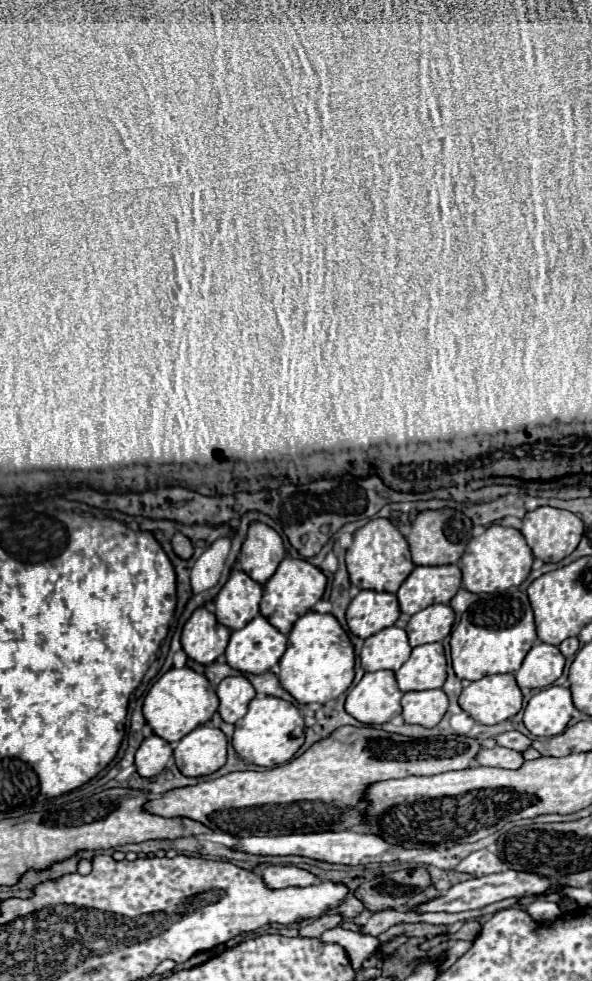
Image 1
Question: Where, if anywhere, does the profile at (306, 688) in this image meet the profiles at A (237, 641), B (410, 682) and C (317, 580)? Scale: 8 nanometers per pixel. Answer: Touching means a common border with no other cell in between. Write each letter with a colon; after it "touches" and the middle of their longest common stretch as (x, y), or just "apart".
A: touches (283, 652)
B: apart
C: touches (297, 619)

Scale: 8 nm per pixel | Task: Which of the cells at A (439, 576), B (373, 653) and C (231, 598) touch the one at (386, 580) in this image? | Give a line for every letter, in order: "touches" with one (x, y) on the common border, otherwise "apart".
A: touches (405, 578)
B: apart
C: apart

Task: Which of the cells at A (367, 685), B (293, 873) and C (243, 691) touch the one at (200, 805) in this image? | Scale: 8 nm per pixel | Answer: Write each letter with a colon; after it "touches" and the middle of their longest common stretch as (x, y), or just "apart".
A: touches (374, 725)
B: apart
C: apart

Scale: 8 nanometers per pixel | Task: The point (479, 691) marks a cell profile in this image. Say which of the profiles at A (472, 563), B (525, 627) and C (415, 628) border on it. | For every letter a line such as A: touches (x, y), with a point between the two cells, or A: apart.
A: apart
B: touches (489, 674)
C: apart

